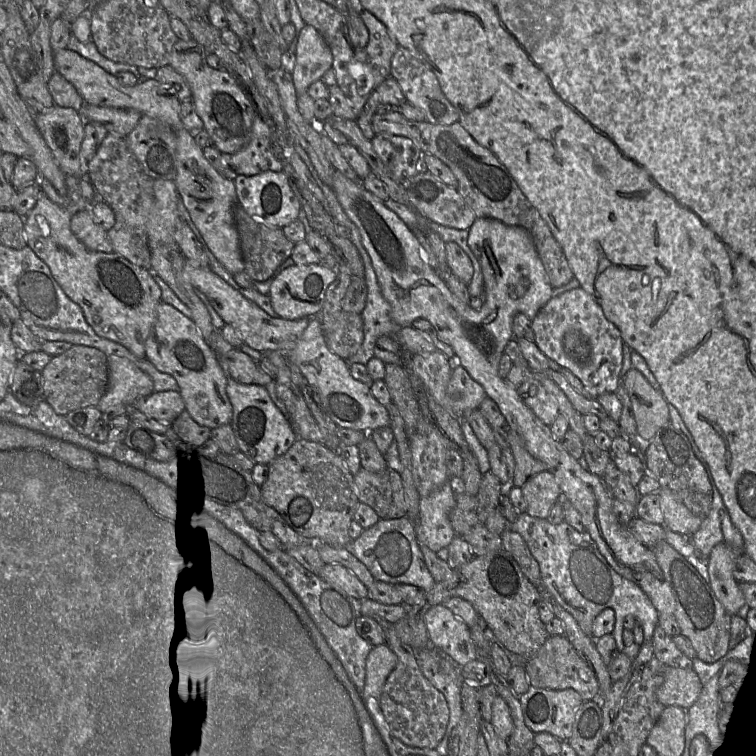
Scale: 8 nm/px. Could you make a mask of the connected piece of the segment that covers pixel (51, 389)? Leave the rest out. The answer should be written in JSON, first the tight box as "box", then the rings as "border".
{"box":[40,345,108,416],"border":[[[72,345],[64,353],[52,357],[40,373],[45,401],[57,414],[65,416],[79,408],[97,406],[108,384],[107,356],[94,347]]]}

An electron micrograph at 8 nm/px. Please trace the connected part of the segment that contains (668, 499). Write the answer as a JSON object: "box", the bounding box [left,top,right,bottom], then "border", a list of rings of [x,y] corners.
{"box":[658,488,702,536],"border":[[[660,488],[658,493],[664,527],[676,533],[692,536],[700,528],[702,519],[694,515],[672,491]]]}

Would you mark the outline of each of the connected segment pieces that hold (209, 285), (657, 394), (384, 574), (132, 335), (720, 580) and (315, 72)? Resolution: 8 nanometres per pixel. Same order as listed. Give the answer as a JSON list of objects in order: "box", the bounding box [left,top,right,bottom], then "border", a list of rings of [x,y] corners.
[{"box":[184,260,309,352],"border":[[[185,260],[184,272],[190,284],[207,297],[218,315],[226,324],[235,329],[243,343],[258,352],[289,352],[296,345],[308,325],[309,318],[288,320],[271,317],[215,274],[210,267],[193,266]]]},{"box":[621,367,669,443],"border":[[[631,367],[621,378],[631,401],[637,433],[646,443],[669,420],[668,401],[662,391],[656,391],[636,368]]]},{"box":[348,516,435,591],"border":[[[408,516],[380,519],[374,526],[350,542],[348,550],[371,572],[376,581],[410,584],[429,591],[435,584],[417,540],[414,522]]]},{"box":[24,177,162,359],"border":[[[87,177],[80,179],[75,199],[64,207],[55,204],[41,192],[35,207],[24,218],[26,244],[47,264],[65,294],[81,307],[85,320],[98,336],[121,344],[143,359],[146,358],[145,342],[156,322],[157,307],[162,302],[161,289],[152,277],[156,275],[154,270],[147,271],[136,266],[116,252],[91,251],[74,236],[70,229],[71,217],[78,211],[89,209],[97,198],[96,191]]]},{"box":[708,542,747,616],"border":[[[722,542],[713,547],[708,557],[709,583],[731,616],[742,613],[747,606],[746,598],[734,577],[735,563],[742,553],[744,551],[733,549]]]},{"box":[292,24,333,95],"border":[[[306,24],[298,36],[296,65],[292,71],[297,95],[308,92],[309,86],[322,79],[332,65],[333,55],[327,42],[315,27]]]}]

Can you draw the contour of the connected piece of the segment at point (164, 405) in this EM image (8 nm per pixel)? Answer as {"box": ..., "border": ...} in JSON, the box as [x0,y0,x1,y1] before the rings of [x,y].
{"box":[135,391,185,424],"border":[[[177,391],[153,392],[151,395],[141,397],[135,406],[146,416],[169,424],[185,410],[185,404]]]}

